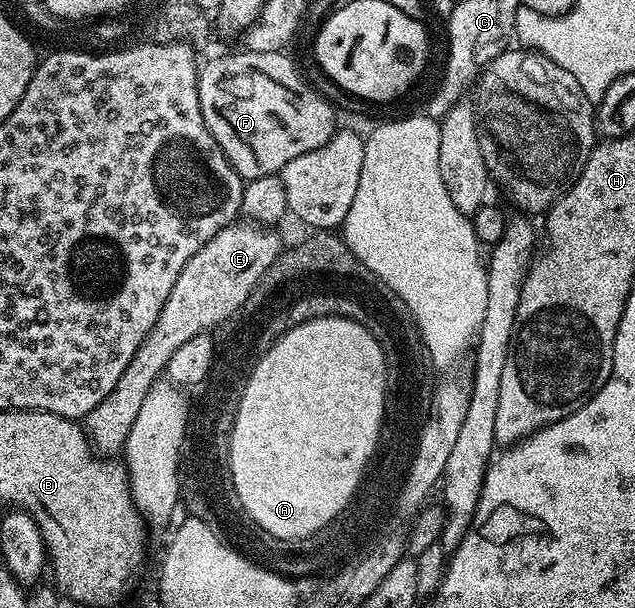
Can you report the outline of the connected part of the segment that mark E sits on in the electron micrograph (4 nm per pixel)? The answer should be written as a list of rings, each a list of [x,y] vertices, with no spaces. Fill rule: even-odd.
[[[245,220],[234,221],[221,229],[184,265],[159,320],[145,337],[131,363],[124,369],[116,388],[86,415],[85,430],[98,453],[113,456],[116,455],[113,453],[120,453],[124,449],[132,424],[146,396],[166,371],[177,344],[187,340],[199,328],[211,326],[213,322],[225,318],[227,314],[236,315],[241,310],[240,306],[244,307],[248,303],[250,294],[260,283],[267,268],[271,268],[271,264],[283,252],[281,238],[277,232],[276,229],[250,224]],[[211,292],[229,292],[229,296],[225,296],[229,298],[229,302],[219,302],[221,312],[217,310],[217,314],[207,314],[207,310],[203,310],[207,302],[205,294]],[[225,308],[229,308],[231,312],[225,312]]]

